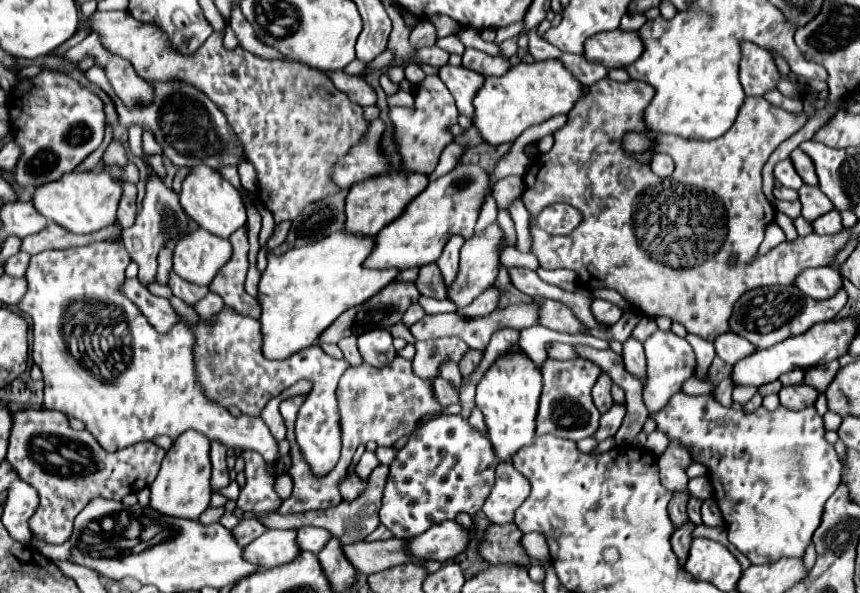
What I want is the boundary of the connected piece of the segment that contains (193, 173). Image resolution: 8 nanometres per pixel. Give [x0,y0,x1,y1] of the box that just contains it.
[180,167,246,237]

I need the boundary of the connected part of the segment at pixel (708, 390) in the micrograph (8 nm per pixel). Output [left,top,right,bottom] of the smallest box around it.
[684,377,714,395]

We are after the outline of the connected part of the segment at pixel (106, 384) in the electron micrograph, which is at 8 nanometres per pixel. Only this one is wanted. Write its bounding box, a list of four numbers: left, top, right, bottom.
[18,241,278,463]

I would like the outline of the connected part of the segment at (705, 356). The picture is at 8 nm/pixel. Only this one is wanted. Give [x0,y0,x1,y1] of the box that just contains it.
[685,333,716,379]

